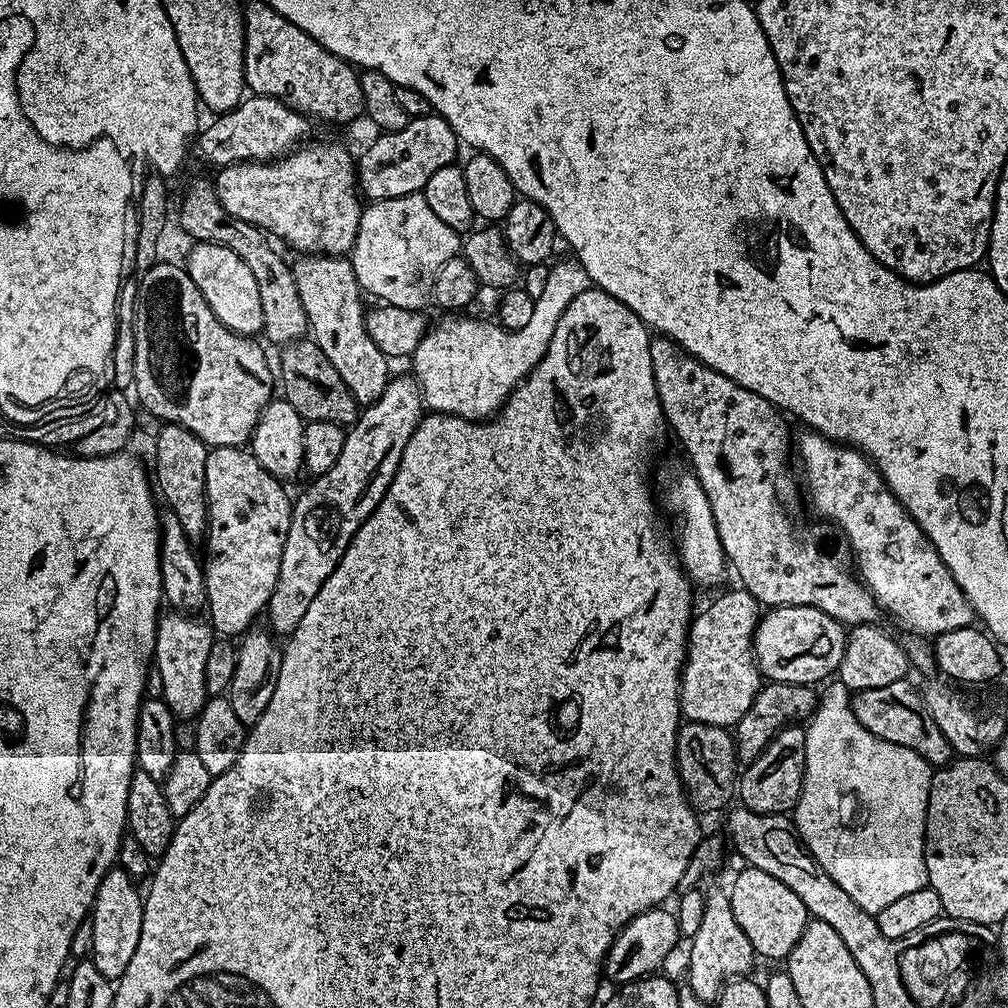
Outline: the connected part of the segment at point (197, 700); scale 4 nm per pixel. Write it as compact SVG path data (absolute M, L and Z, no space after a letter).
M172 610L168 616L161 615L156 634L156 651L154 653L154 672L160 675L162 699L166 706L181 721L195 721L204 709L204 703L210 699L206 684L206 660L210 655L214 632L207 623L204 624L192 614Z

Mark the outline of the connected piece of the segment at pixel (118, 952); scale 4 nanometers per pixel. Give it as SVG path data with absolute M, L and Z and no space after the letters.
M113 866L102 878L96 903L90 913L94 926L94 946L90 959L94 966L98 966L98 974L113 982L126 974L126 966L130 966L130 958L134 958L134 950L138 950L138 938L142 934L144 902L141 889L139 892L135 887L139 888L123 868Z

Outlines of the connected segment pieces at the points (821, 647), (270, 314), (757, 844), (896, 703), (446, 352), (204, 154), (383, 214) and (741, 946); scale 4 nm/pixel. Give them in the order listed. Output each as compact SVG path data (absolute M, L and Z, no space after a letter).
M782 606L768 608L761 615L756 634L752 637L752 650L765 681L816 686L819 680L827 681L839 673L847 641L845 625L830 614L814 606Z
M211 179L196 180L185 190L180 200L180 228L186 235L193 236L193 241L226 246L226 250L234 250L234 254L246 262L248 269L254 273L254 282L258 282L258 298L262 298L263 339L285 346L309 335L308 315L298 294L292 264L276 253L277 245L263 228L242 222L242 218L234 218L224 209L222 202L218 202L216 185Z
M743 806L734 808L727 813L726 836L731 847L745 859L748 866L766 870L766 874L778 878L782 886L790 886L790 890L794 890L794 894L802 898L802 906L806 906L809 917L827 922L837 932L838 938L846 942L846 950L850 950L854 962L858 962L862 974L866 974L866 982L874 982L878 960L886 948L882 942L883 935L876 925L875 915L862 910L862 906L858 906L858 902L854 902L854 898L850 898L850 894L846 894L846 890L842 890L842 886L838 886L838 882L834 882L834 878L830 878L826 870L816 865L816 859L800 843L793 821L787 815L752 812Z
M907 679L890 682L890 686L877 686L874 690L862 690L852 697L854 718L870 730L878 738L886 742L894 742L898 746L906 746L906 750L914 750L930 766L944 766L953 759L954 751L950 742L938 728L938 723L931 717L923 695L908 685Z
M575 259L555 264L549 267L546 290L535 301L530 322L521 329L508 331L488 320L471 320L464 316L468 314L446 321L444 328L429 327L412 351L410 363L421 397L432 412L445 412L447 416L460 416L464 420L489 419L500 411L517 384L538 366L566 306L594 284Z
M249 95L241 99L239 106L229 112L221 112L215 117L216 120L208 129L201 131L194 140L194 156L213 164L213 169L219 170L231 164L242 164L246 160L274 160L295 149L301 143L300 140L308 132L309 117L303 112L285 104L283 100L273 96Z
M423 193L369 203L360 215L360 229L350 253L352 269L361 289L380 302L419 309L430 279L462 246L459 233L442 222L427 205Z
M708 892L704 897L704 913L702 927L698 934L690 938L692 949L688 952L688 984L687 991L692 992L700 1000L715 1001L729 980L735 977L747 977L752 971L754 953L750 946L750 938L742 934L742 926L732 913L728 901L728 892Z

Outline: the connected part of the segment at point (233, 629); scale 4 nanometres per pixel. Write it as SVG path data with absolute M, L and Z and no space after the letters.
M247 447L239 448L212 448L206 458L206 494L208 495L208 530L202 541L202 563L204 565L204 581L206 582L206 594L208 602L206 612L212 615L210 624L221 637L240 638L253 627L252 619L263 613L268 607L270 598L274 594L274 582L278 582L278 566L282 566L282 548L286 546L286 536L290 534L290 518L292 517L293 497L288 497L288 492L283 483L271 476L258 462L258 458L252 456Z

